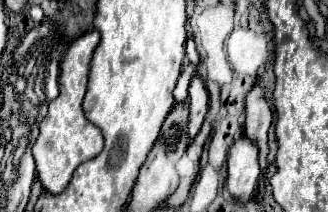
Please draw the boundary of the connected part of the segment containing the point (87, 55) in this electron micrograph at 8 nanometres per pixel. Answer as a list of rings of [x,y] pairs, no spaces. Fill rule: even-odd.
[[[93,29],[79,39],[73,41],[73,45],[67,49],[63,61],[61,61],[61,75],[59,75],[59,97],[49,105],[47,117],[39,123],[39,137],[33,145],[33,159],[37,167],[37,179],[41,181],[43,189],[59,195],[67,189],[73,171],[93,159],[103,149],[103,135],[101,131],[89,123],[81,111],[81,101],[85,97],[93,51],[99,45],[99,31]]]

